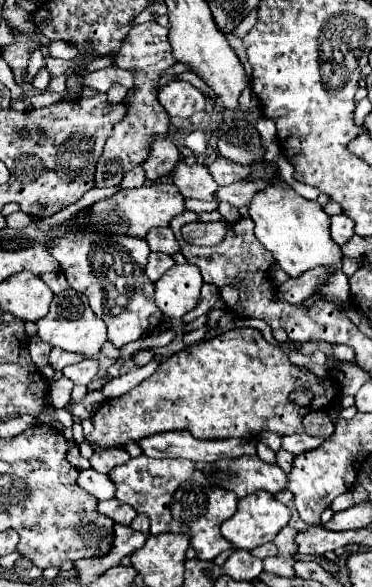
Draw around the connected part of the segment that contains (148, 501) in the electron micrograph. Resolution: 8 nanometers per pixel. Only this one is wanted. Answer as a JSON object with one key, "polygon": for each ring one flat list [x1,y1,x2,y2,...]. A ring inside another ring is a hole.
{"polygon":[[141,455,119,465,111,479,115,479,115,497,121,503,129,503,137,513,149,515,151,535,183,531,191,537,197,557,213,561,223,551,231,549,231,543,221,535,219,527,237,511,237,497,231,491,211,485,193,465,193,461,183,459,153,459]]}

